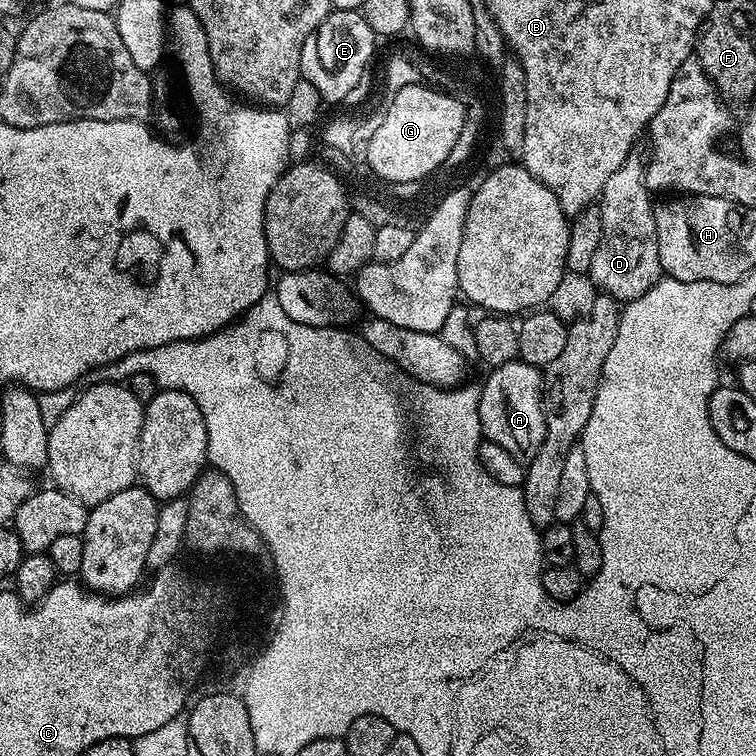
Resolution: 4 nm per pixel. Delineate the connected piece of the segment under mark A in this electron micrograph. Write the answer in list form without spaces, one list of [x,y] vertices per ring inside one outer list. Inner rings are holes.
[[[519,358],[493,367],[488,372],[480,388],[480,431],[483,439],[498,442],[522,462],[527,462],[538,454],[544,437],[544,402],[542,399],[541,369],[530,366]]]

